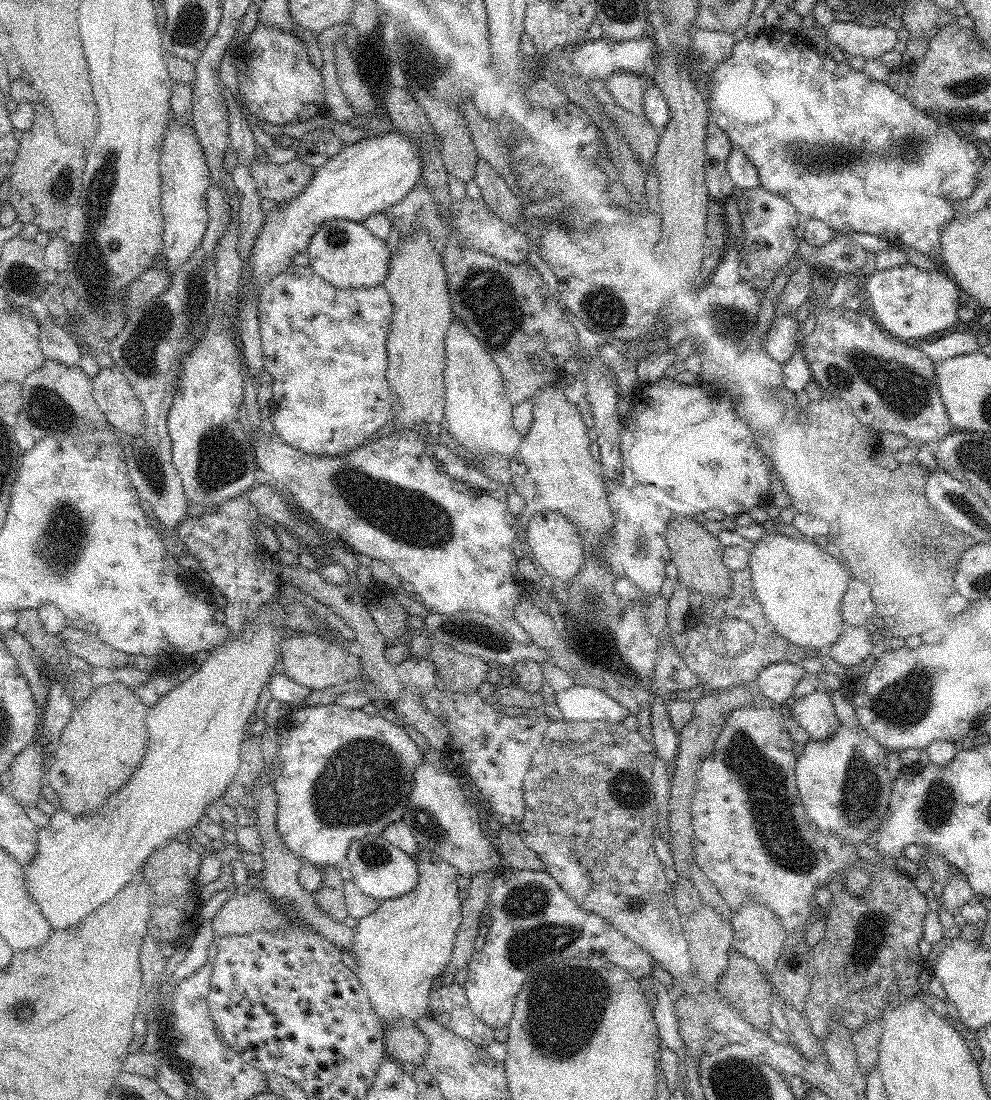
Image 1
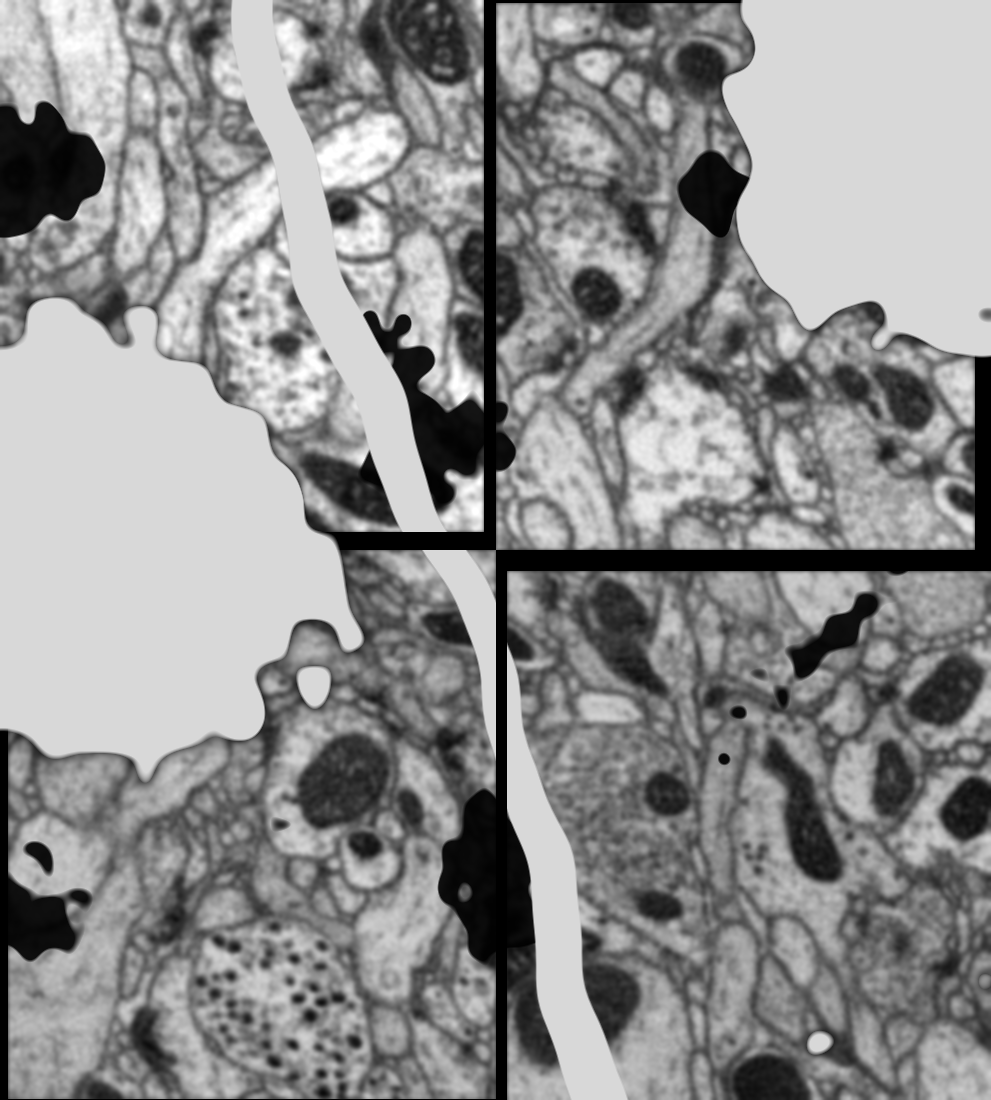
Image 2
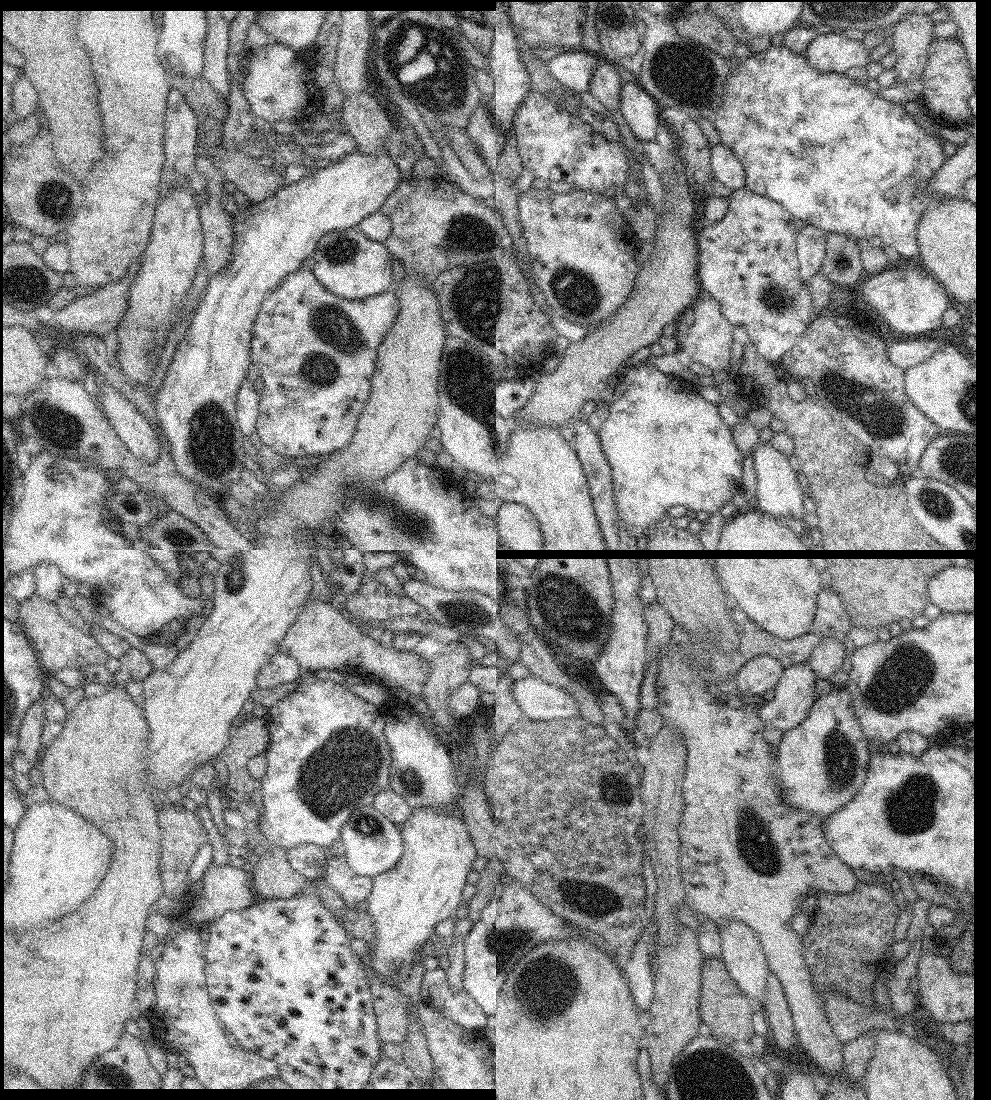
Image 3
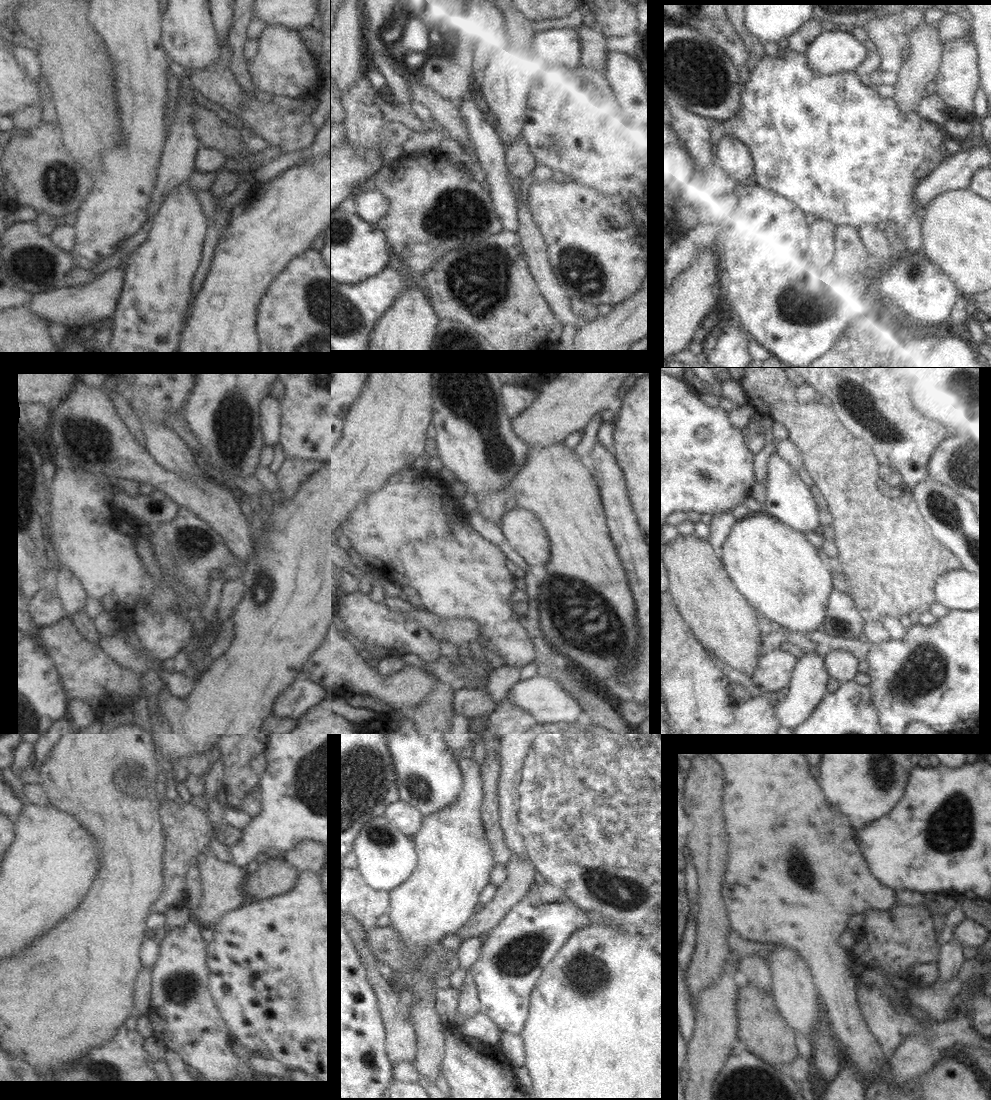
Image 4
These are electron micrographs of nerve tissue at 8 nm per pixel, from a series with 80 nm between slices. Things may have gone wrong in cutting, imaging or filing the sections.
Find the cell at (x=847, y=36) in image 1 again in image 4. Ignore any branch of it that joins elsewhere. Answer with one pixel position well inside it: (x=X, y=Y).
(x=833, y=51)

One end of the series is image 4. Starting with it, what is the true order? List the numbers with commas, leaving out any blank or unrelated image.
4, 3, 2, 1

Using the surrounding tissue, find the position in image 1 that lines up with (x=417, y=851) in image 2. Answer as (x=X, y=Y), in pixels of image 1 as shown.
(x=427, y=856)

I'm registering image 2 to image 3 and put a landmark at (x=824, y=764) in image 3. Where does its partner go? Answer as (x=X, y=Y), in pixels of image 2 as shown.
(x=879, y=768)

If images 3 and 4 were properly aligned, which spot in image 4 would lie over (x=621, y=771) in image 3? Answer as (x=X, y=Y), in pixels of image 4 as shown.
(x=656, y=767)

